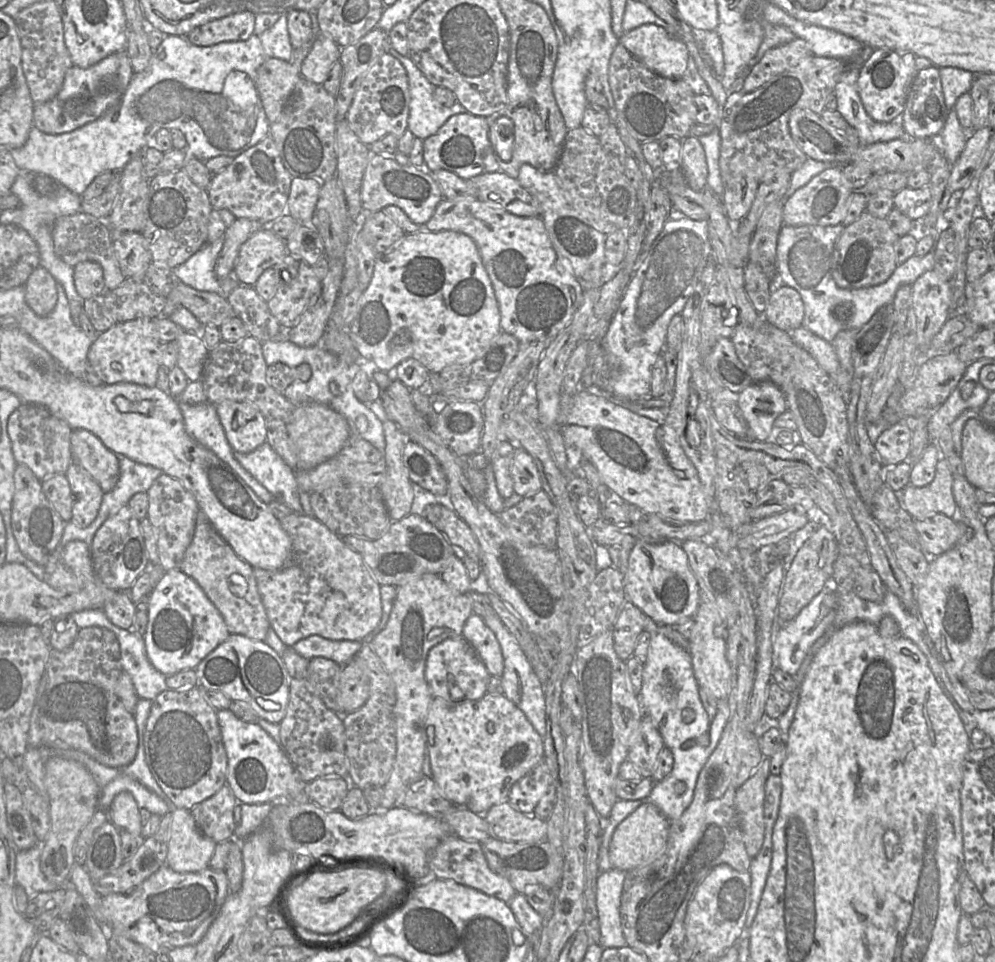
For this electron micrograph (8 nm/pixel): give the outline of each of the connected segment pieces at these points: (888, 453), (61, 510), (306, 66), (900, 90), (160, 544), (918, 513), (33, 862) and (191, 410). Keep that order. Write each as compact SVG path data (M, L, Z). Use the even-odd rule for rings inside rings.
M905 421L887 427L877 438L874 447L886 468L891 468L909 457L912 430Z
M55 474L41 480L42 490L64 522L72 519L73 493L66 474Z
M320 31L301 65L300 75L314 83L323 84L333 64L340 61L341 49Z
M874 49L859 67L858 93L868 115L876 122L889 123L900 120L910 87L918 73L916 56L909 52Z
M164 473L155 479L147 494L149 501L147 518L156 533L159 565L164 571L179 569L185 551L193 539L197 515L200 511L197 502L179 480Z
M941 458L936 466L933 481L924 487L907 485L903 490L903 509L914 520L925 520L934 514L954 517L958 514L958 505L953 497L954 476L948 459Z
M36 843L30 849L16 853L15 882L24 889L29 899L33 899L41 892L65 888L53 884L45 877L40 868L41 852L42 843Z
M179 402L179 406L187 434L227 463L265 504L273 501L274 496L234 457L234 451L225 437L215 405L209 402L199 404Z

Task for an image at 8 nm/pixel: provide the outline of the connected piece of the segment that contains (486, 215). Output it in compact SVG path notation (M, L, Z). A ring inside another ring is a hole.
M476 197L443 198L430 220L416 224L395 205L382 209L406 234L415 232L439 232L451 230L472 238L480 253L482 263L491 280L500 311L500 326L503 332L514 336L520 343L534 340L550 341L572 321L583 303L583 288L573 274L568 261L554 250L541 217L520 217L498 206L491 206Z

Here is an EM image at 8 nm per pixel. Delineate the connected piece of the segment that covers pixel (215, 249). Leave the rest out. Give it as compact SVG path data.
M219 238L211 243L206 243L186 262L172 269L175 278L183 284L198 291L212 292L220 296L227 296L229 292L240 285L233 276L220 280L215 274L215 264L219 252L223 246L223 238Z

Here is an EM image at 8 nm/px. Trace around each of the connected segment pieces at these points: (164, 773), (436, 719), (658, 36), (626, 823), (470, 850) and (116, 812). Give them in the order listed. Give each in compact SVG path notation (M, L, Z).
M199 684L192 688L183 689L166 689L162 691L152 701L149 716L146 721L144 732L144 749L146 755L146 763L159 787L169 798L176 808L184 808L191 810L195 804L198 804L214 795L227 781L227 755L223 744L222 734L217 719L217 710L215 710L203 697L203 689Z
M486 693L479 700L460 702L433 697L425 720L425 733L432 779L440 793L453 805L478 815L483 815L494 805L507 802L512 786L544 760L543 737L504 694Z
M642 25L624 33L619 41L649 70L662 77L681 79L687 69L690 56L687 46L660 26Z
M645 802L615 829L609 845L612 868L625 872L654 862L665 851L670 820L652 803Z
M449 834L431 852L428 866L432 877L442 880L453 880L488 896L502 900L508 905L516 895L516 891L509 880L490 869L481 843L477 841L467 841L455 834Z
M128 791L118 793L108 810L109 820L119 829L134 836L142 836L142 825L138 807L133 795Z

